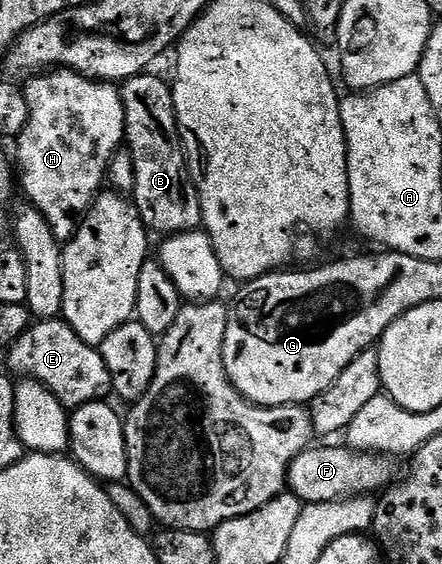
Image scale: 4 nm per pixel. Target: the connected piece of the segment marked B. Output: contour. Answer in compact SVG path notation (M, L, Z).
M154 73L134 75L121 84L122 104L126 110L126 137L128 150L136 165L136 185L132 202L147 232L169 237L197 231L202 227L202 210L198 190L190 180L186 166L186 152L178 135L174 112L172 87Z

